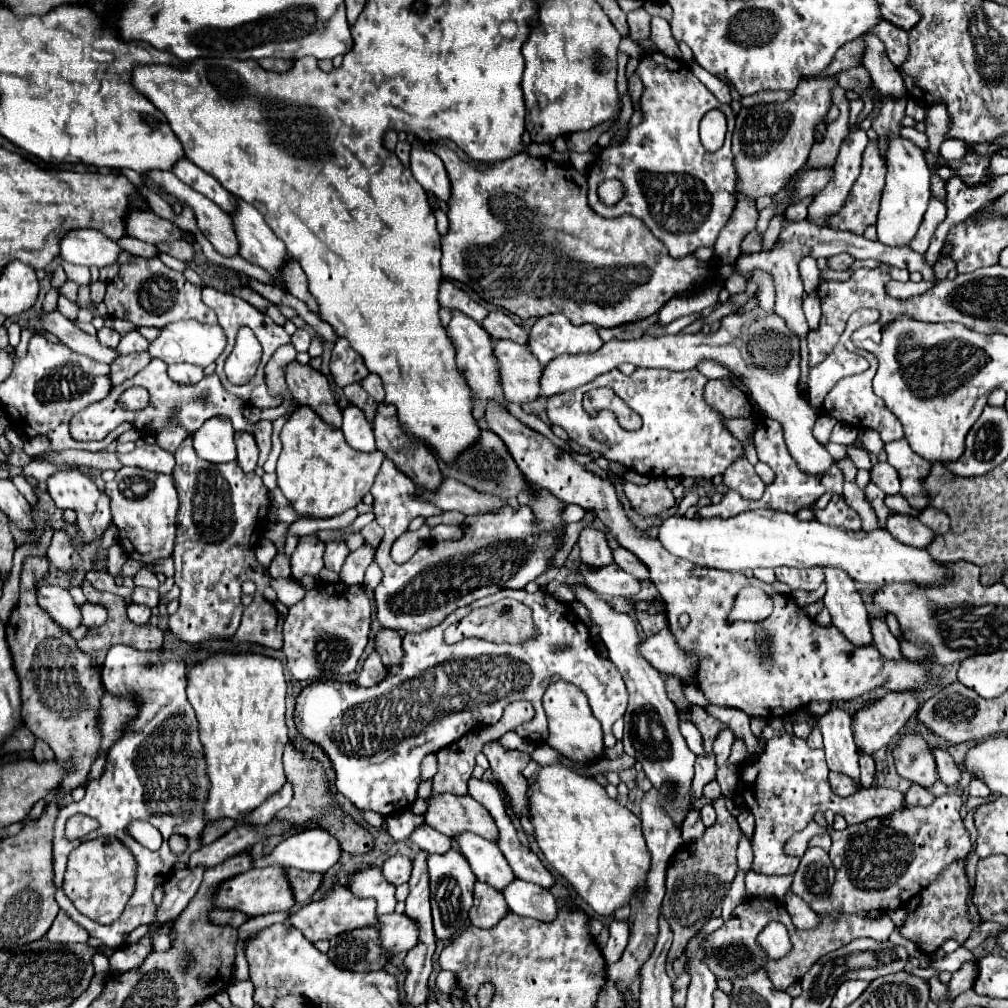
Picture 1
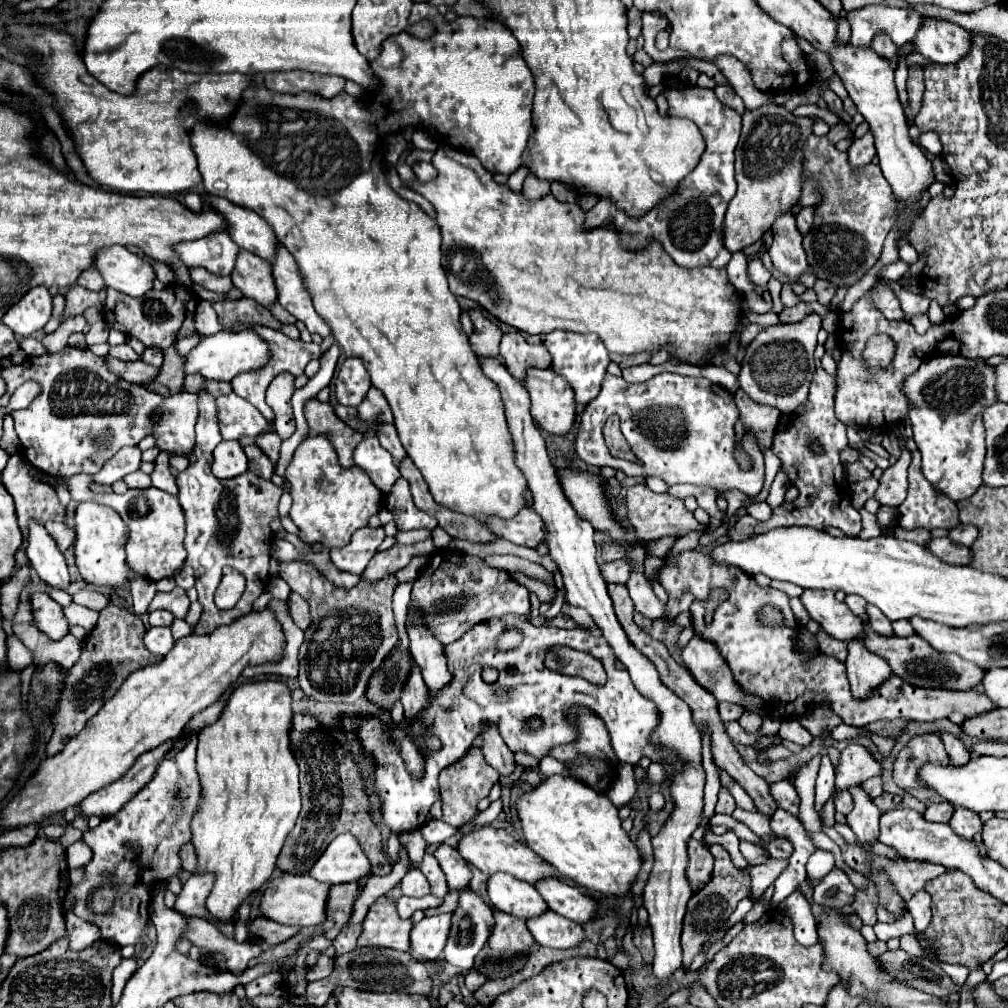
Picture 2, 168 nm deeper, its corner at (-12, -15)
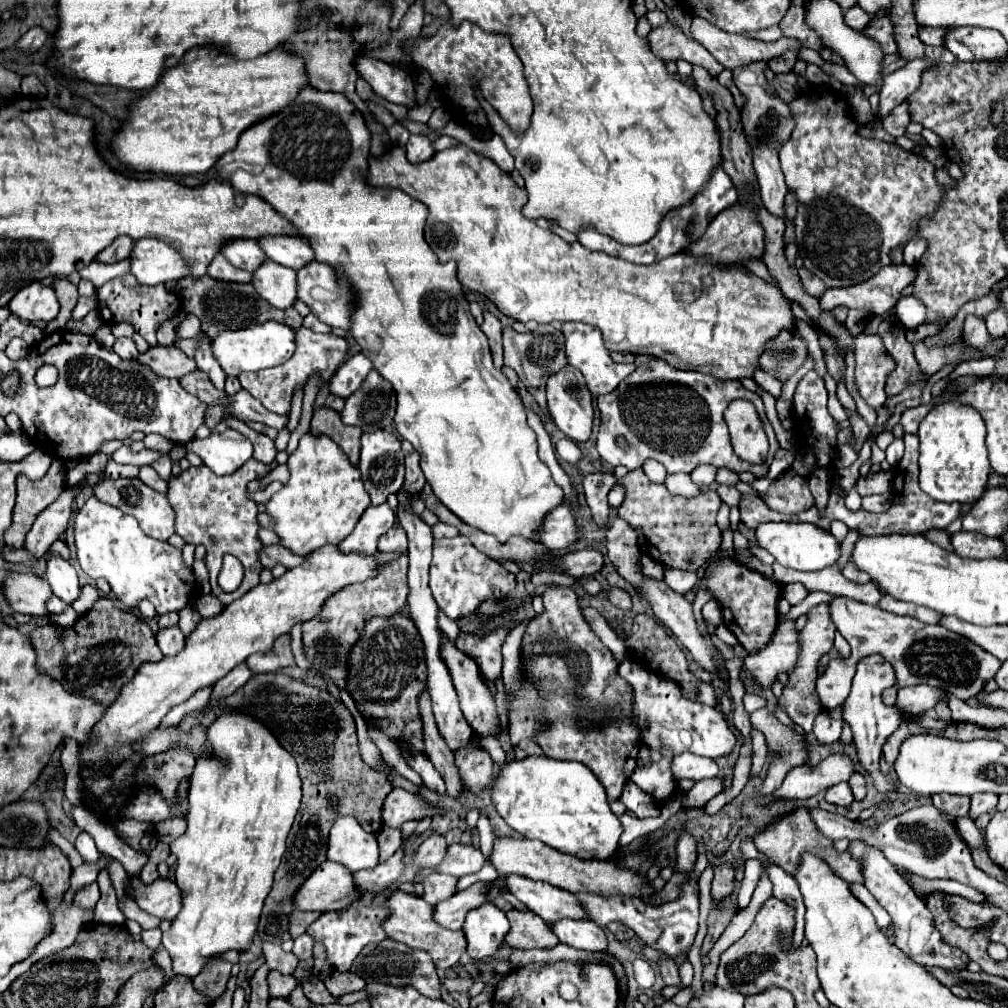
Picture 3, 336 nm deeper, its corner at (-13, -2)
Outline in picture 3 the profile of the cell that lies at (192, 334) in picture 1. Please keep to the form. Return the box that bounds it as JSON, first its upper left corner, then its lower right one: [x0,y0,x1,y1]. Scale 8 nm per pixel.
[211,321,295,377]

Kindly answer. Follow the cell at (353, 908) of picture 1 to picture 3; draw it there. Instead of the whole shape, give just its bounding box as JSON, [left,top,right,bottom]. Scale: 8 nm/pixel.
[383,889,465,967]

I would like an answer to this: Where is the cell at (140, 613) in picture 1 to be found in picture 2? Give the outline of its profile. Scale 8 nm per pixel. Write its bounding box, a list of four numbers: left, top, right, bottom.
[144,628,174,656]

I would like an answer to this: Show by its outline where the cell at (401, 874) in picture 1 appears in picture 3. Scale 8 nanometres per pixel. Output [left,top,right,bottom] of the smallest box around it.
[419,873,457,905]

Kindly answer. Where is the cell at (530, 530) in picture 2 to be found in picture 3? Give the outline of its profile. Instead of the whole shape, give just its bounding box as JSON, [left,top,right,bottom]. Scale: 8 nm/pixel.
[535,503,577,551]

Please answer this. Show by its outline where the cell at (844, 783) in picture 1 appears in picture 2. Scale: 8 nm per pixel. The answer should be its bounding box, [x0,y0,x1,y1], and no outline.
[834,792,854,814]

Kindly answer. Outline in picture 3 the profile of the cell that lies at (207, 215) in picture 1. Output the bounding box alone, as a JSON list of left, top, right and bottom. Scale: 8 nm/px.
[251,259,297,309]

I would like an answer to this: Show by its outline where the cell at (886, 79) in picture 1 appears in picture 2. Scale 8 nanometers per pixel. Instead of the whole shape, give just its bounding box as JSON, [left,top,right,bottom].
[870,34,898,58]

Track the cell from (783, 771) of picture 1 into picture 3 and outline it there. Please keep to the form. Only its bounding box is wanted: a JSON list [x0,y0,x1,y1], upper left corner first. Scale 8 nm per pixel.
[953,817,987,851]

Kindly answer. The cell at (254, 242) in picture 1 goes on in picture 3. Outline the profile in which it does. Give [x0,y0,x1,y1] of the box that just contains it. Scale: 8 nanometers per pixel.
[297,261,351,329]

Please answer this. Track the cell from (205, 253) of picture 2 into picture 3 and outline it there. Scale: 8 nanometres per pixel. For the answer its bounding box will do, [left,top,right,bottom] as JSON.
[221,239,265,271]

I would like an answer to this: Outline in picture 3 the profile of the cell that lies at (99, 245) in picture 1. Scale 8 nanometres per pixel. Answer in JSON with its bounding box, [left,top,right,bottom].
[131,239,187,285]

